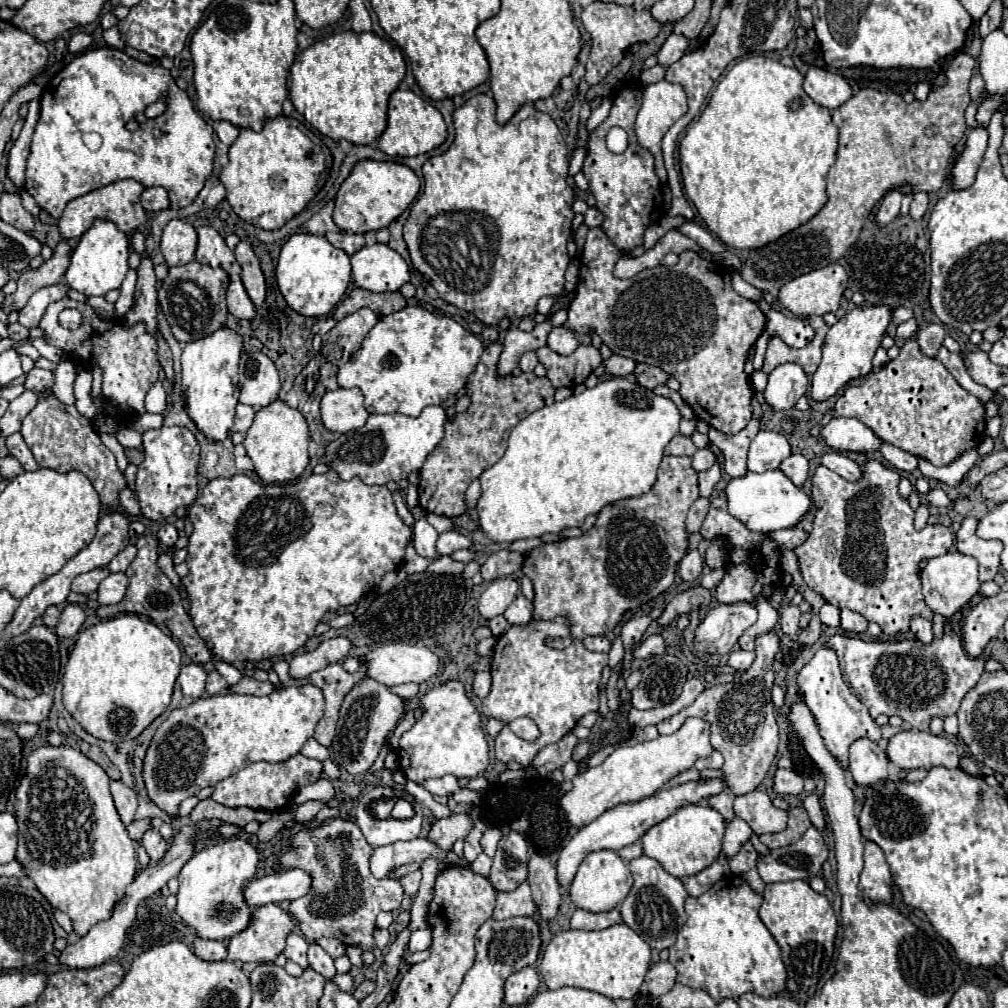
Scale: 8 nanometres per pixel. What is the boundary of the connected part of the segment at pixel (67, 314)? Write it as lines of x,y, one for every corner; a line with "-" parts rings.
65,309
61,315
59,315
59,323
63,327
69,327
69,329
77,329
81,325
81,313
79,311
73,311
73,309

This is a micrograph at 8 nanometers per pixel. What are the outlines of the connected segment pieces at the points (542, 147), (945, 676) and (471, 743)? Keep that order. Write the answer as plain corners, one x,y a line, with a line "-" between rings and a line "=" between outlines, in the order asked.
475,95
475,97
467,99
463,107
455,109
453,123
455,123
455,141
451,143
451,147
443,155
435,155
435,157
425,161
425,165
423,165
423,181
425,181
423,193
419,195
415,205
411,207
411,215
403,227
403,239
407,243
411,263
437,289
437,293
443,301
473,313
485,325
497,325
503,317
509,317
509,319
531,317
537,313
537,301
541,297
559,295
563,291
565,269
569,265
567,241
571,237
571,219
575,213
571,211
573,189
567,185
569,155
567,155
567,147
565,147
565,141
561,137
561,131
557,129
555,121
549,115
537,111
533,105
527,105
527,103
513,115
513,119
509,119
509,123
497,125
495,103
489,95
=
947,629
941,639
935,637
929,645
917,639
865,641
845,635
833,635
825,645
835,649
845,682
869,709
873,719
881,713
887,717
899,715
909,727
919,731
929,731
929,721
933,717
945,719
955,715
961,699
977,685
987,663
985,655
969,657
963,649
961,635
953,629
=
449,679
419,699
421,715
415,725
401,735
399,763
407,779
419,783
429,777
443,777
447,773
461,777
477,777
489,765
489,747
481,725
481,715
473,701
465,693
465,685
459,679

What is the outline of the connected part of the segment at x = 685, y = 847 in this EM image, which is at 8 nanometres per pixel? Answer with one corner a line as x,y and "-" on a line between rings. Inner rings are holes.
687,805
665,821
653,825
643,837
643,853
657,859
673,877
689,877
707,869
721,855
721,841
725,835
725,819
709,805

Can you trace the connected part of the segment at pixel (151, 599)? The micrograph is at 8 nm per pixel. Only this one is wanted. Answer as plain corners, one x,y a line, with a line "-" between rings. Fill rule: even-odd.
141,535
135,543
137,547
137,557
133,559
133,563
127,567
125,575
129,579
129,587
127,587
127,595
121,603
111,605
111,607
99,607
97,609
97,617
115,617
117,613
137,613
137,615
147,615
153,623
157,625
165,625
171,635
175,635
181,645
185,647
185,653
191,655
191,659
195,663
207,663
211,659
211,653
205,645
205,641
199,637
189,613
185,611
185,603
179,595
179,591
173,587
173,583
167,579
167,575
157,567
157,545
159,541
151,535

